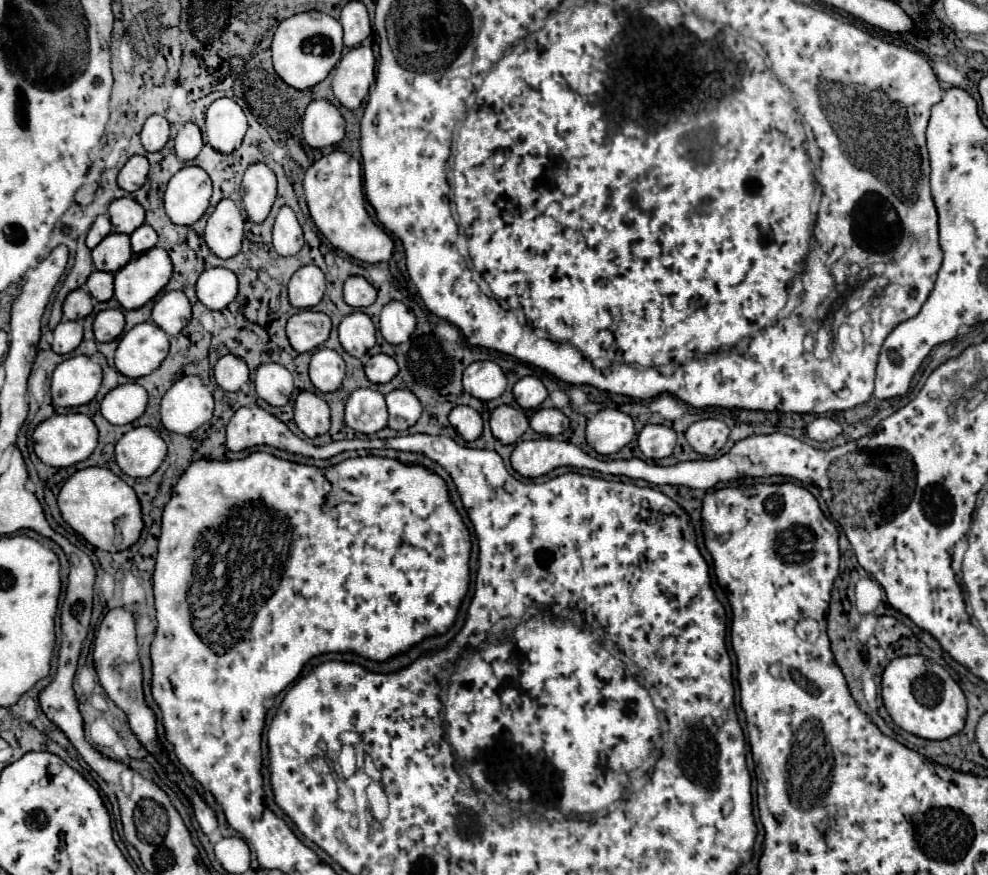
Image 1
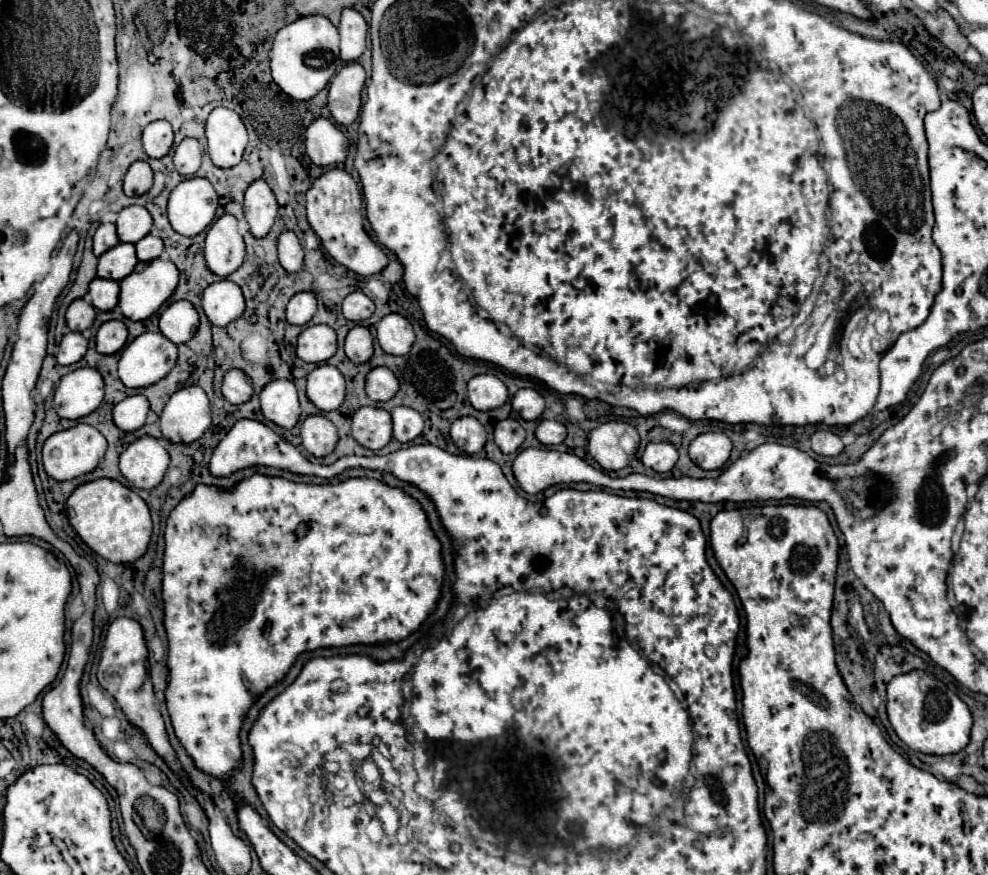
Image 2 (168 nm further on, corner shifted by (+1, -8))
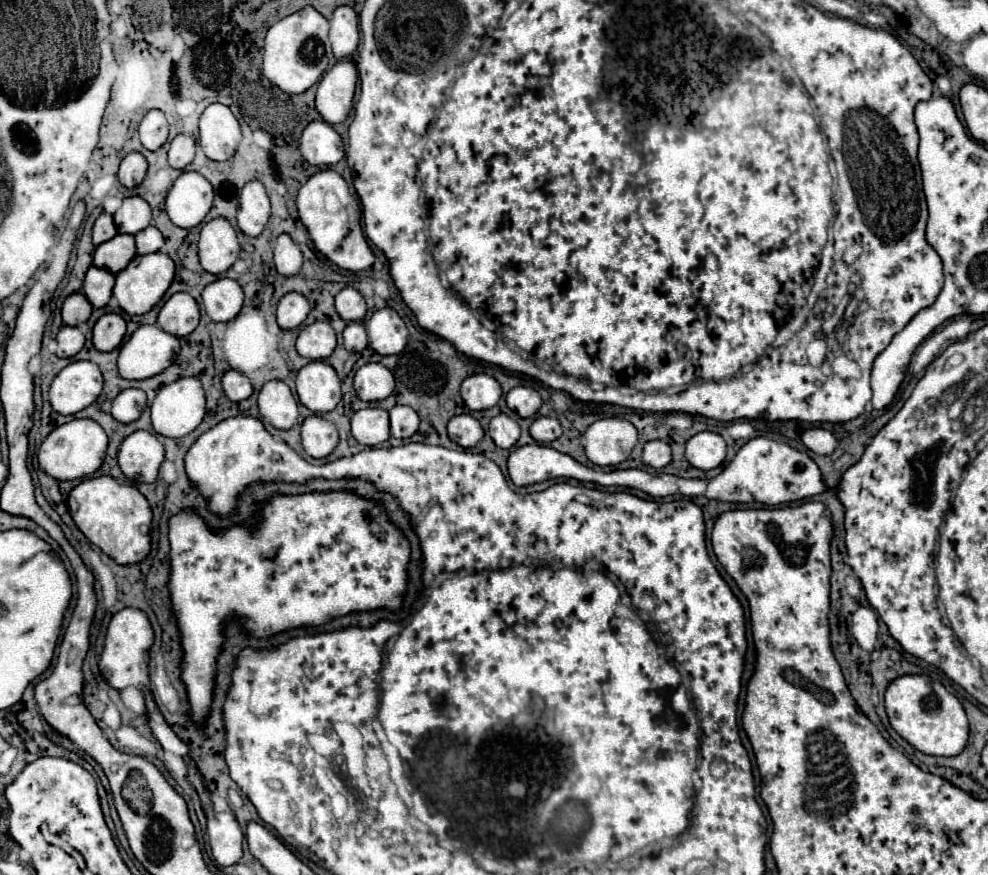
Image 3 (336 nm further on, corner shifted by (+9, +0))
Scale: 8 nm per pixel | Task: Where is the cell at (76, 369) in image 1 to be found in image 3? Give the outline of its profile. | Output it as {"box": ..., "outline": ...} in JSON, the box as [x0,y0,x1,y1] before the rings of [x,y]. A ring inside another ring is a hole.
{"box":[49,360,103,414],"outline":[[[81,360],[67,364],[49,388],[49,402],[59,414],[77,414],[99,396],[103,376],[97,364]]]}

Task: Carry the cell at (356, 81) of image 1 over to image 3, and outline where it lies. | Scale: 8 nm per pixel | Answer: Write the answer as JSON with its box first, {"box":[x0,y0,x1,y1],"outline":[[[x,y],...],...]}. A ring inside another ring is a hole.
{"box":[317,60,357,124],"outline":[[[339,60],[319,82],[317,110],[329,124],[339,124],[347,118],[357,86],[357,70],[349,60]]]}

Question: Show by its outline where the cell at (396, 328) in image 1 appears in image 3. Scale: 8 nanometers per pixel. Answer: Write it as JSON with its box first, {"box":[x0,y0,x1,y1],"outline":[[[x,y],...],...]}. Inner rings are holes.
{"box":[367,308,409,356],"outline":[[[383,308],[377,310],[369,322],[367,322],[367,336],[369,336],[369,346],[383,356],[399,354],[409,338],[407,326],[401,320],[401,316],[393,308]]]}

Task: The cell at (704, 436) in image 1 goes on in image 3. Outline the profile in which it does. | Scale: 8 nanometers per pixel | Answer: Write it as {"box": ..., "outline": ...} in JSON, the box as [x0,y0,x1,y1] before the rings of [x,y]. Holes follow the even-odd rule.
{"box":[687,432,725,470],"outline":[[[699,432],[687,440],[687,460],[699,470],[717,468],[725,458],[725,440],[715,432]]]}

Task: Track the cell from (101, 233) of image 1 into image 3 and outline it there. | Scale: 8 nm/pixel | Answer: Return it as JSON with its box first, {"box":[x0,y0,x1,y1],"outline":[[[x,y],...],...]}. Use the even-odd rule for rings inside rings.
{"box":[93,212,117,246],"outline":[[[103,212],[103,214],[95,220],[95,224],[93,224],[93,244],[99,246],[101,242],[111,240],[115,234],[117,234],[117,228],[115,228],[115,224],[113,224],[113,216]]]}

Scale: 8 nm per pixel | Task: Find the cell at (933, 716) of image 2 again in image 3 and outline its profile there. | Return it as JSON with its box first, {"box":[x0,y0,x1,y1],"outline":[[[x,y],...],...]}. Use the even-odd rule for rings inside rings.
{"box":[885,674,969,756],"outline":[[[921,674],[899,676],[885,690],[885,708],[893,730],[923,754],[955,756],[967,744],[969,724],[965,710],[941,682],[931,682]]]}

